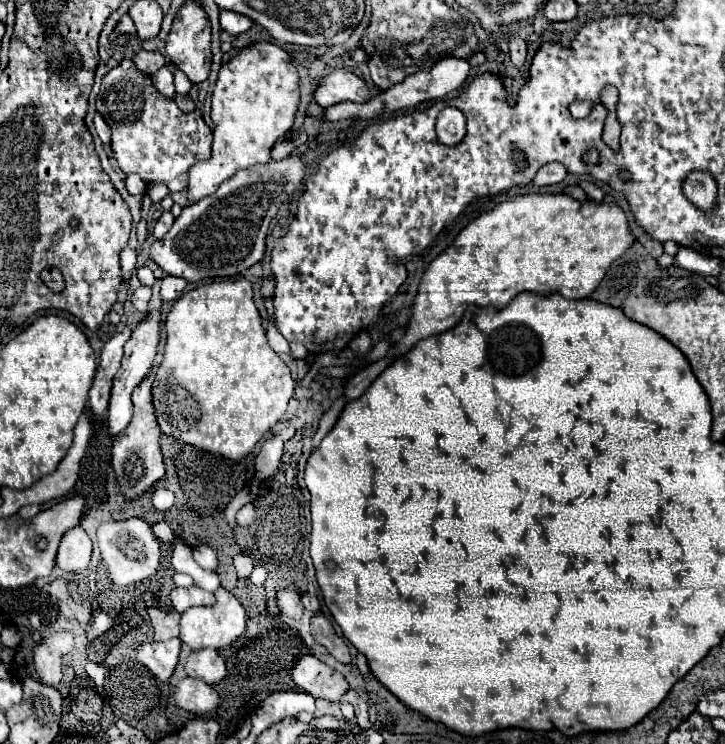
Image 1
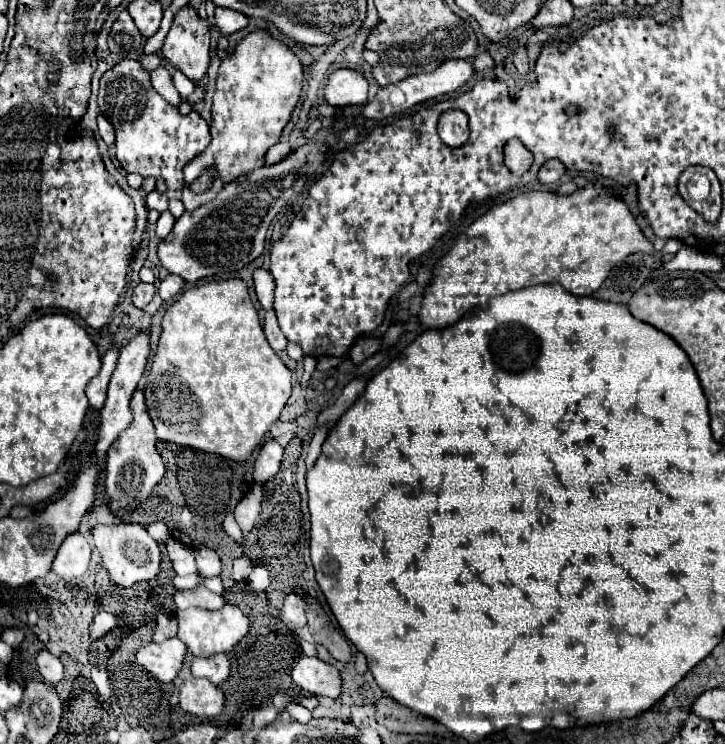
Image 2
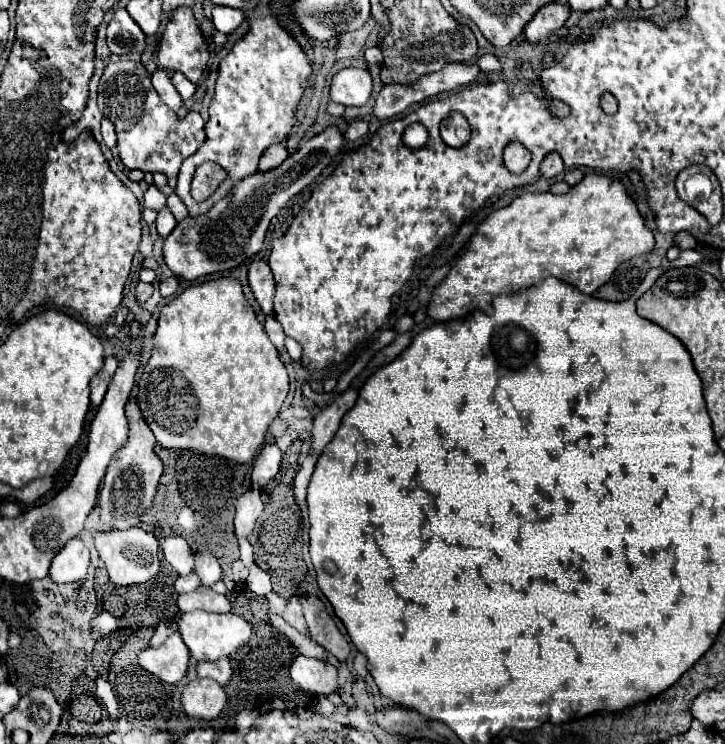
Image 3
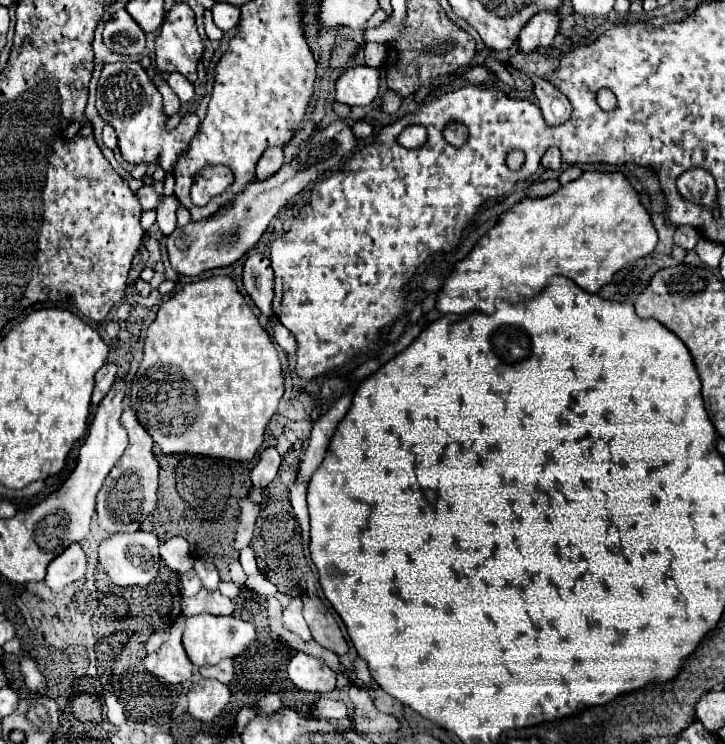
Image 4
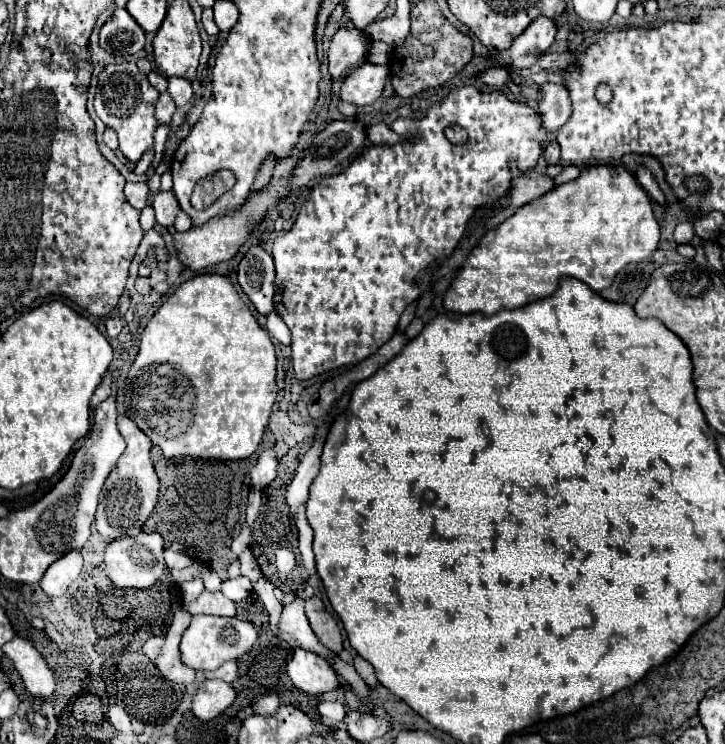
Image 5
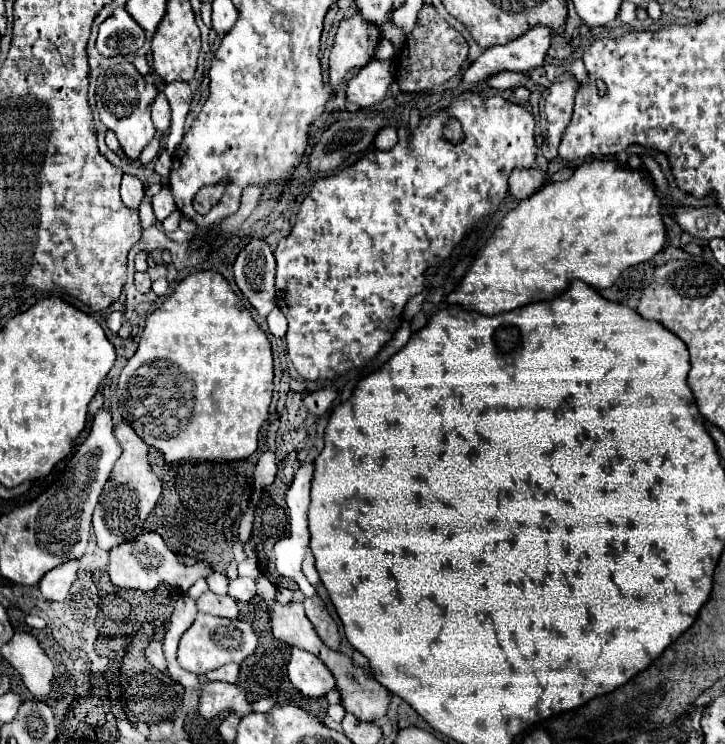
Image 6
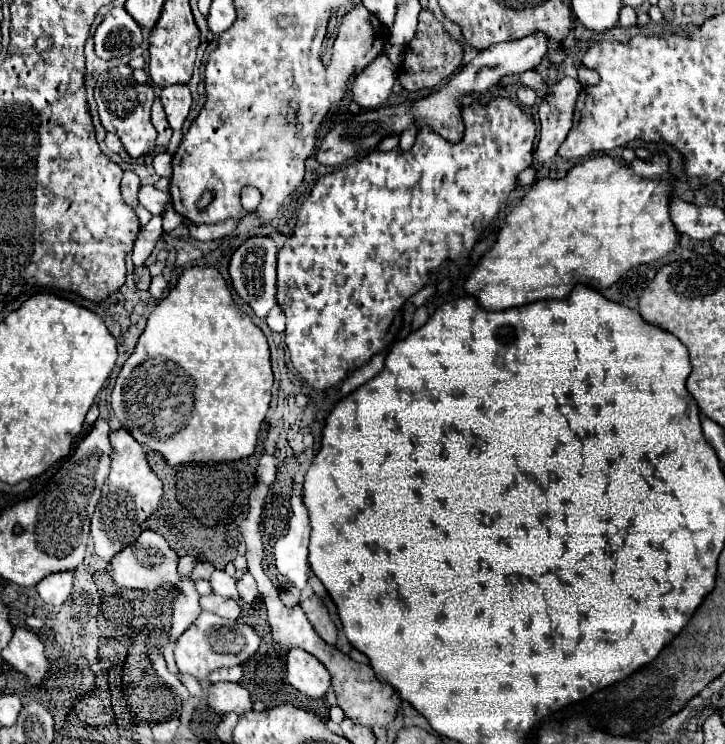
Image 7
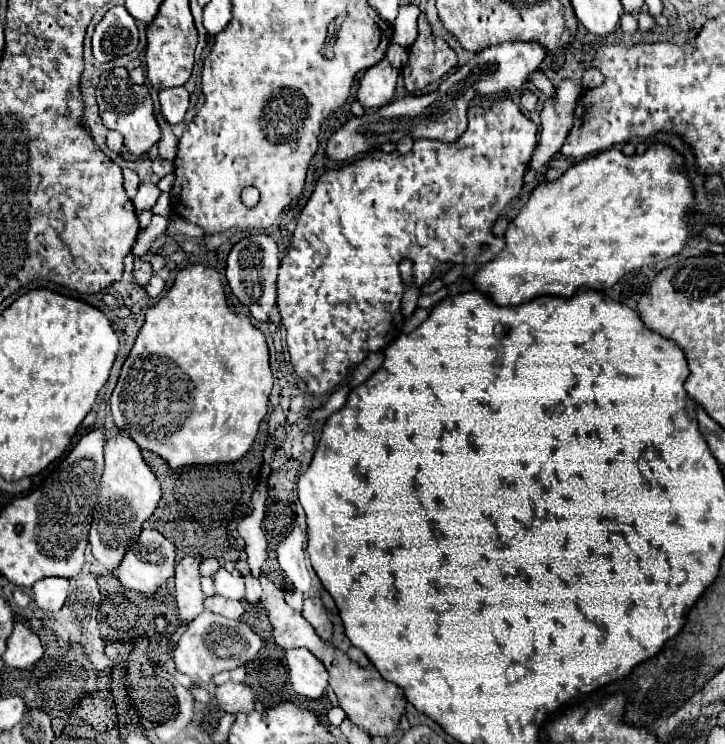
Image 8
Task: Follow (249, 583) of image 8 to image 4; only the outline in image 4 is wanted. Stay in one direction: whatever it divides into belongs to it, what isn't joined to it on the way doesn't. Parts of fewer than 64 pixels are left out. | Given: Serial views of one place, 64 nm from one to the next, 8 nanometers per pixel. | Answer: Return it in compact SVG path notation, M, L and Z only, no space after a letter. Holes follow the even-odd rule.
M221 581L218 590L220 593L230 599L234 599L244 590L244 584L238 584L238 582L223 582Z

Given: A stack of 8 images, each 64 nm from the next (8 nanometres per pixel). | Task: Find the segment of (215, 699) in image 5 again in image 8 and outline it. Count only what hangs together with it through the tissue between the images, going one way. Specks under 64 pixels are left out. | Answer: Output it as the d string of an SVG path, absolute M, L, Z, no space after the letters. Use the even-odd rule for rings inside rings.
M226 682L216 688L216 700L218 706L224 712L252 712L254 710L254 694L246 684L236 684L236 682Z

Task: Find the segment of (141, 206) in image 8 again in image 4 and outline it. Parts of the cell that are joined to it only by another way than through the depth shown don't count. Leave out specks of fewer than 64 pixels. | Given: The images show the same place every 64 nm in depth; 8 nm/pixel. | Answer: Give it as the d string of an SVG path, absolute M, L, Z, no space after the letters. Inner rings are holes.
M160 196L156 212L158 212L158 228L168 236L176 228L176 210L178 210L178 200L174 196Z

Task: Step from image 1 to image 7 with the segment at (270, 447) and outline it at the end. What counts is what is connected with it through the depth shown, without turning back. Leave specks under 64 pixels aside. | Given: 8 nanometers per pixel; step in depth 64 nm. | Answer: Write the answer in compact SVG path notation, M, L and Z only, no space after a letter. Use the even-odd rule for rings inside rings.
M264 454L260 458L260 466L258 466L258 472L256 472L257 482L269 486L274 482L276 478L276 466L274 466L274 456L270 454Z

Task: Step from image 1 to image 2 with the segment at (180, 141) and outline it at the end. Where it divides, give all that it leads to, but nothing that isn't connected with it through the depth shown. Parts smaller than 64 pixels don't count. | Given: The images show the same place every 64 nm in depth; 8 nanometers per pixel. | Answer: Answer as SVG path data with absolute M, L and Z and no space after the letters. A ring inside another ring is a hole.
M122 60L100 78L98 106L116 130L116 158L126 172L164 178L170 190L180 190L182 168L210 142L206 120L198 112L182 116L150 84L150 74L136 60Z

